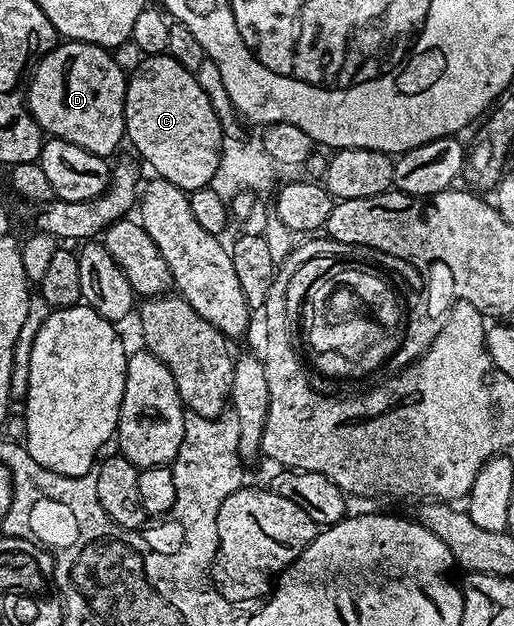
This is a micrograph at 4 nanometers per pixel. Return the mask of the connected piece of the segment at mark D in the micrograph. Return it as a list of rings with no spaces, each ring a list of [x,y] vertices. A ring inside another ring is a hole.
[[[65,40],[35,62],[26,85],[26,100],[33,119],[49,138],[57,137],[66,143],[86,147],[86,151],[105,159],[111,158],[110,155],[119,147],[120,140],[125,140],[124,96],[128,82],[126,73],[120,70],[119,63],[112,56],[113,54],[101,45]]]

